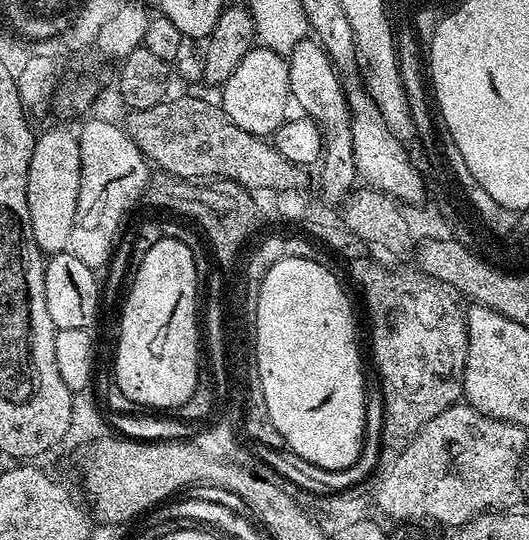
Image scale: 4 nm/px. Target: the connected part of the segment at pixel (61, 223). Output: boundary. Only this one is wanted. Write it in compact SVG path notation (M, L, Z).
M53 128L36 137L26 179L26 201L34 241L44 255L52 256L70 247L73 219L80 192L80 146L78 135L65 128Z

